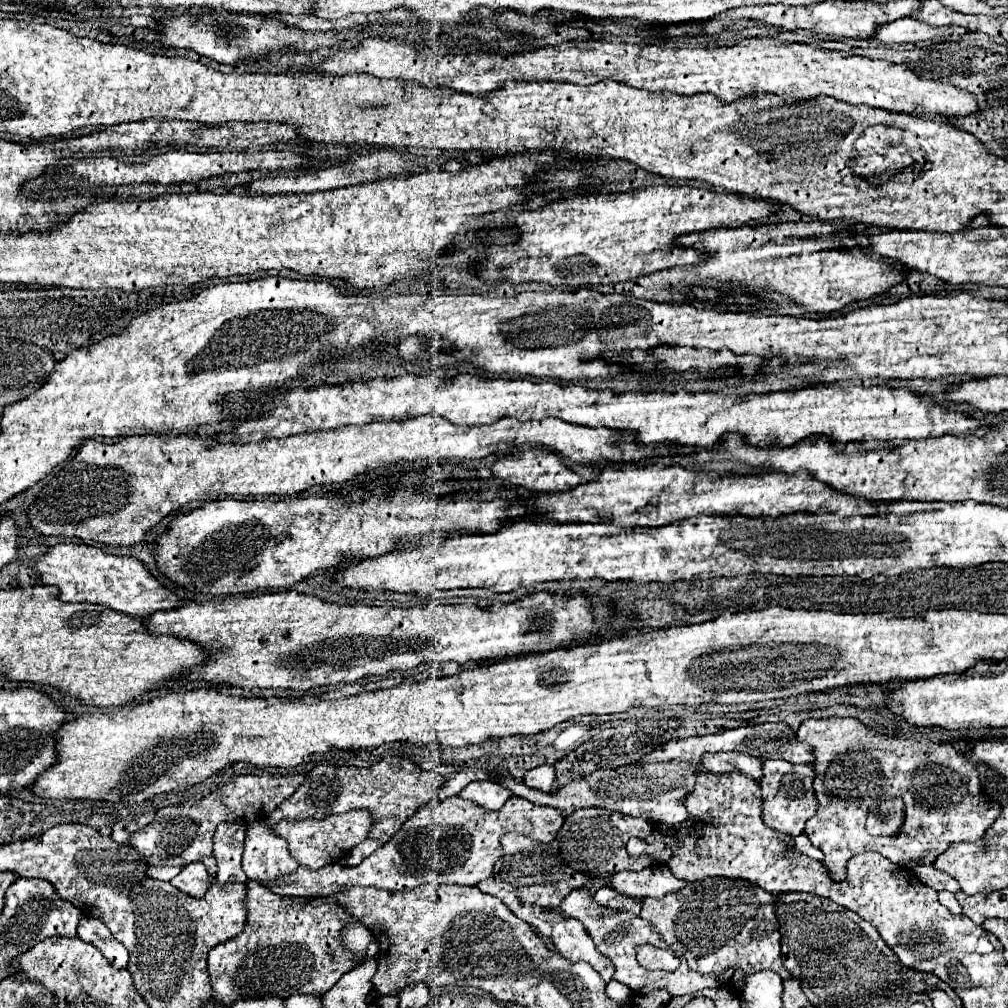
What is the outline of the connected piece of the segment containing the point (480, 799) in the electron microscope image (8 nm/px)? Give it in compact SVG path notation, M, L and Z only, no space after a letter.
M472 781L468 783L462 791L460 791L460 797L462 799L468 799L468 801L474 801L476 805L482 805L484 809L490 809L490 811L498 811L508 797L512 797L510 789L498 785L496 781Z

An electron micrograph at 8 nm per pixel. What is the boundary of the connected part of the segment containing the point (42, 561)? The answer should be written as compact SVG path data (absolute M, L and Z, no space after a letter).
M60 543L48 549L46 555L42 555L36 561L36 573L42 583L46 585L56 585L60 589L60 599L62 601L86 601L86 603L102 603L114 611L134 615L134 617L150 617L156 611L168 611L176 609L184 603L172 589L166 589L160 585L160 581L148 571L148 567L136 559L136 557L122 557L122 555L110 555L94 545L84 545L84 543Z

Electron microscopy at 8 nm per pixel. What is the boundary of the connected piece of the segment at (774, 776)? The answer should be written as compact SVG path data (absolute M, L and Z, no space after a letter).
M766 761L760 789L764 823L776 831L798 837L804 831L804 823L816 811L816 797L812 793L812 767L808 763L792 765L788 761Z

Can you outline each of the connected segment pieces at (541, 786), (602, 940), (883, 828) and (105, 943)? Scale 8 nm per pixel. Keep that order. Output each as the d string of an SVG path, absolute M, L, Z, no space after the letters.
M540 765L536 769L526 771L526 775L524 775L524 785L544 791L544 793L550 791L552 781L554 781L554 767L550 767L550 765Z
M576 889L570 895L566 895L558 907L560 915L564 919L578 919L584 929L588 931L588 935L592 937L592 941L596 943L596 949L600 953L604 953L612 963L614 963L614 979L628 985L632 991L636 993L648 993L650 989L668 989L670 995L686 995L686 993L696 993L704 987L718 987L716 977L704 977L696 971L690 971L690 967L686 965L686 961L682 959L680 969L676 971L646 971L638 961L636 961L636 947L638 945L656 945L656 947L664 947L668 949L668 945L660 939L660 935L652 929L652 925L648 925L648 921L640 919L640 917L632 917L632 913L620 913L620 911L610 911L610 909L602 909L600 905L596 905L592 901L592 893L586 889Z
M888 797L875 811L870 813L866 827L874 835L896 835L896 831L900 831L902 817L904 817L902 798Z
M84 917L78 929L78 937L86 943L92 943L116 969L124 969L128 963L128 951L112 937L112 933L98 919Z

